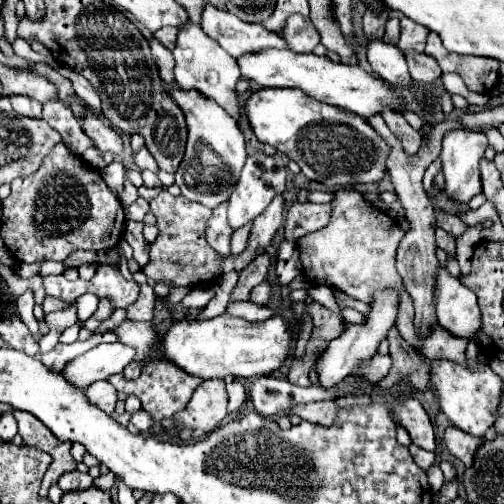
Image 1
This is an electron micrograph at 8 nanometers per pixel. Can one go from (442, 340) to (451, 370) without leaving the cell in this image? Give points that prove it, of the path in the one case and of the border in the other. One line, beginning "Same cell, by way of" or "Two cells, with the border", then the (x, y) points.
Two cells, with the border (428, 359), (449, 359), (452, 361), (457, 361), (462, 365), (465, 365), (465, 362), (467, 362), (467, 346), (469, 345), (470, 341)

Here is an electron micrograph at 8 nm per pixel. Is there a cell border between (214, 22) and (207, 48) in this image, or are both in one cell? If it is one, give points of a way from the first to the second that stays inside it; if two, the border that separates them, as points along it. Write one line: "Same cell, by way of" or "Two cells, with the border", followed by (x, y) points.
Two cells, with the border (200, 25), (202, 31), (208, 37), (215, 39), (226, 53), (237, 58)

